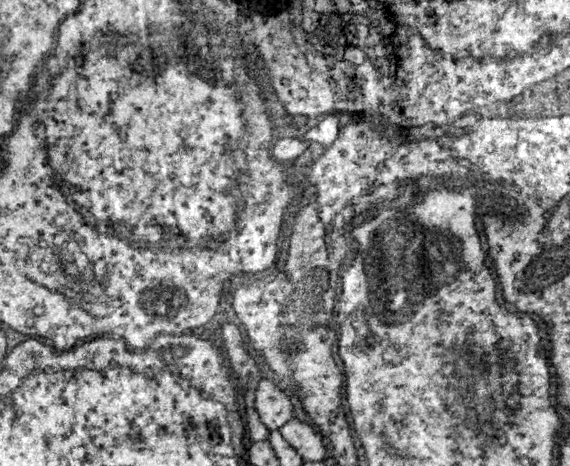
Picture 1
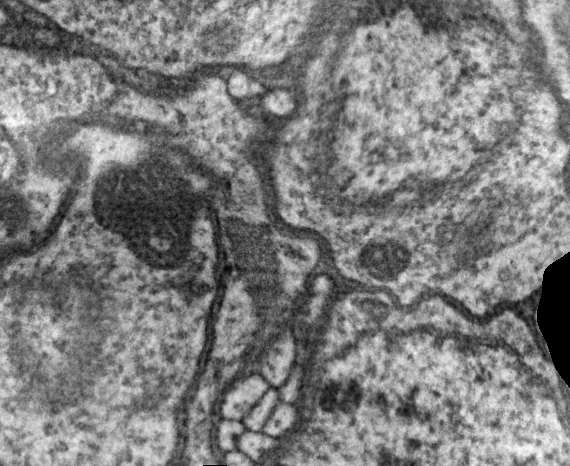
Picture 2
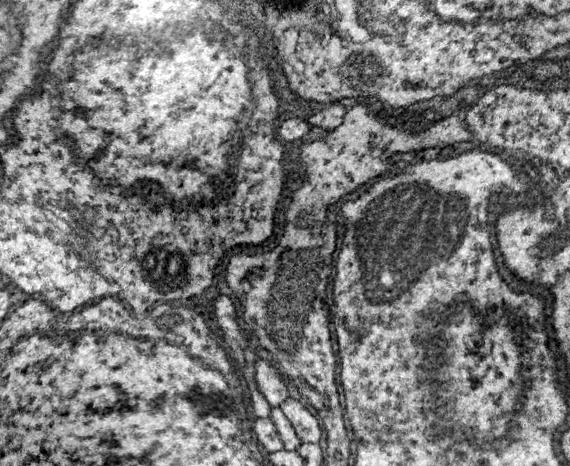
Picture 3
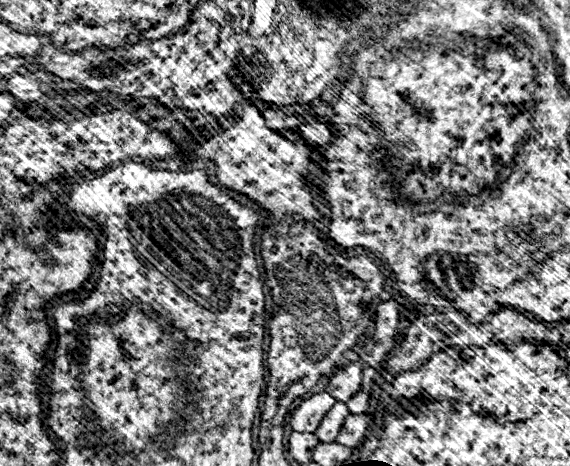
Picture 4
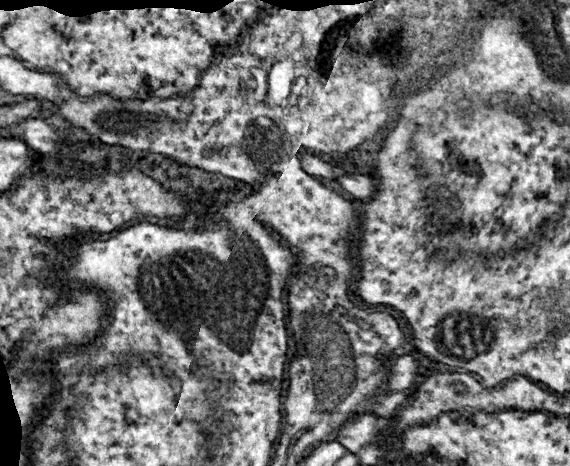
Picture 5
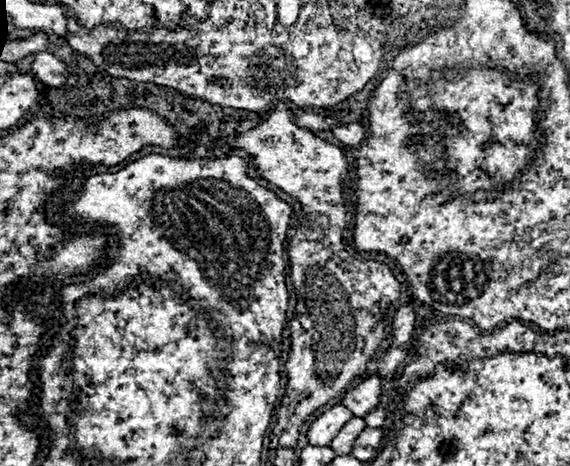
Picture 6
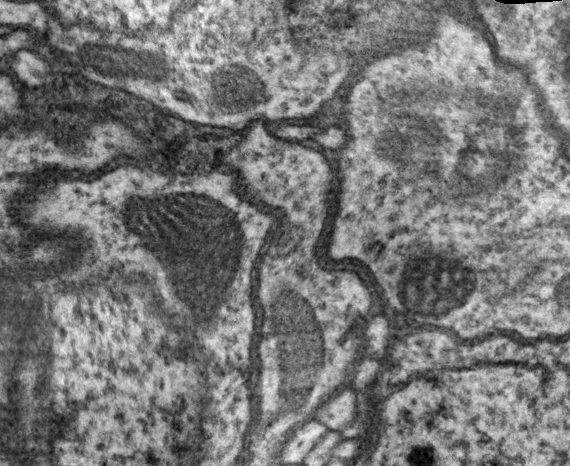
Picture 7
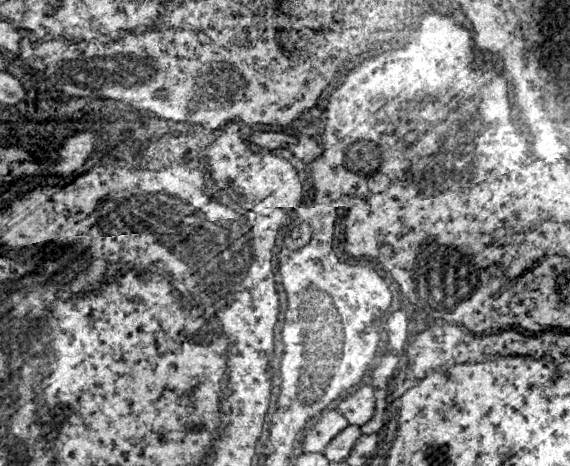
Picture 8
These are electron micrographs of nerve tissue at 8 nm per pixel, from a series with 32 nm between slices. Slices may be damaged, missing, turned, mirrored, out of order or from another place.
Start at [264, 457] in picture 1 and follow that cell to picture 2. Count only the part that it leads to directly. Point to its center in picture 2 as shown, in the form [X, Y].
[284, 417]

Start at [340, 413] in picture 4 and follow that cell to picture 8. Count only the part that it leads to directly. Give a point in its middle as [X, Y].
[341, 449]

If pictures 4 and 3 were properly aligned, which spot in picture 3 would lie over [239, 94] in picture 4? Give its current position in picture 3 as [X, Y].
[371, 93]

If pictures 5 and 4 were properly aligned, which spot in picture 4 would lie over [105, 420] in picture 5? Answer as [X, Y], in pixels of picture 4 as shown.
[104, 358]

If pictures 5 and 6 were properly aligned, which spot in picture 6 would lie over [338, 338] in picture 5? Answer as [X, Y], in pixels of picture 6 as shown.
[335, 292]

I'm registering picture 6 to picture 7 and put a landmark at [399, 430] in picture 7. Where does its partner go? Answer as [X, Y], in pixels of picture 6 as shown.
[425, 421]

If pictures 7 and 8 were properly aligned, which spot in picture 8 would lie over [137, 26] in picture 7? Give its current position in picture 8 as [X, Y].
[118, 33]

